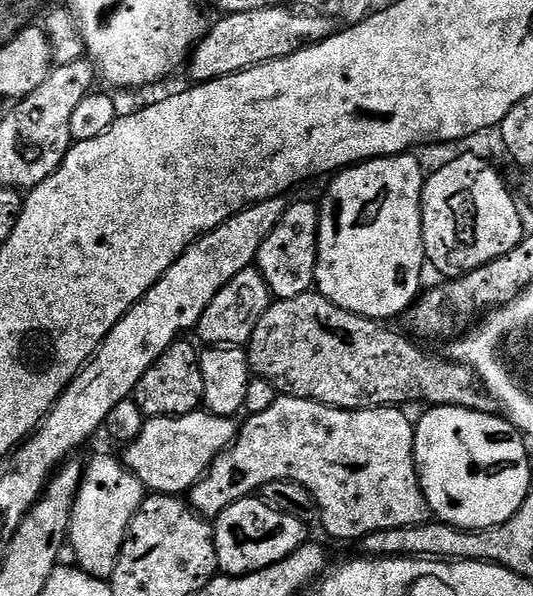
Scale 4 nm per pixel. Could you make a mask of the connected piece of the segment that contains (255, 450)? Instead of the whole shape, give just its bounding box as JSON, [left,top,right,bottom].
[187,395,430,542]

